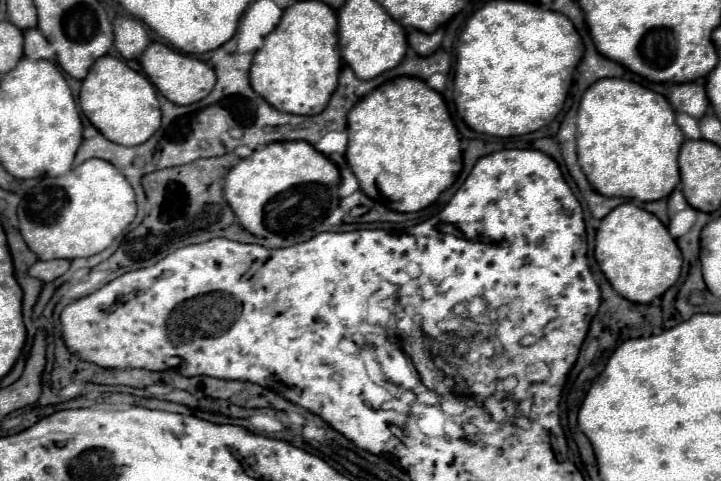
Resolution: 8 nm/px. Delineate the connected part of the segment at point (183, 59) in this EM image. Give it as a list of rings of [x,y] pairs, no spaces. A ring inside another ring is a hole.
[[[152,42],[144,50],[140,64],[142,64],[142,70],[146,72],[146,76],[150,78],[150,82],[174,104],[182,104],[182,106],[194,104],[198,100],[206,98],[216,84],[216,74],[206,62],[202,62],[194,56],[182,54],[182,52],[166,46],[166,44],[160,44],[160,42]]]

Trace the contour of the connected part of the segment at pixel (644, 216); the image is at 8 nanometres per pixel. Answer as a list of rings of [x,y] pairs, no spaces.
[[[624,202],[602,218],[596,232],[596,262],[612,284],[612,288],[626,300],[636,304],[650,304],[662,296],[680,276],[682,254],[676,240],[668,234],[666,226],[650,212]]]

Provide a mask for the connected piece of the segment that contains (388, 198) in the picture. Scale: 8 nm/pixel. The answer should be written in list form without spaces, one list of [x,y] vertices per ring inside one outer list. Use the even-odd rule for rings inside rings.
[[[408,76],[384,82],[348,112],[346,162],[356,174],[360,190],[396,212],[418,212],[436,202],[440,192],[454,184],[463,167],[460,138],[442,96],[424,80]]]

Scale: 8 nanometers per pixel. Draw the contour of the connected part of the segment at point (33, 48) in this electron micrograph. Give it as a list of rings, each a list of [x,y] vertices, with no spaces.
[[[38,28],[32,30],[24,30],[24,54],[28,58],[44,58],[54,62],[54,48],[50,46],[50,42],[40,34]]]

